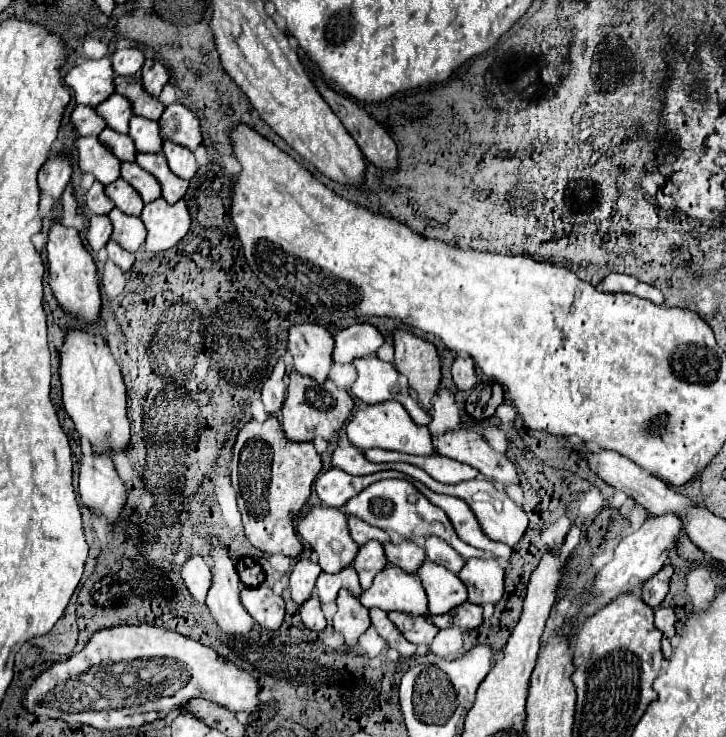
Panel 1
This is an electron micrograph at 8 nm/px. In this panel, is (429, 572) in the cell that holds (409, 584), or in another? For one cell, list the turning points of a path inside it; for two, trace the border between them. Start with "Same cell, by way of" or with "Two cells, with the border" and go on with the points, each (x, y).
Two cells, with the border (418, 576), (420, 578), (420, 581), (422, 582), (422, 585), (424, 586), (425, 594), (427, 594), (428, 609), (429, 614), (431, 614), (431, 616)

